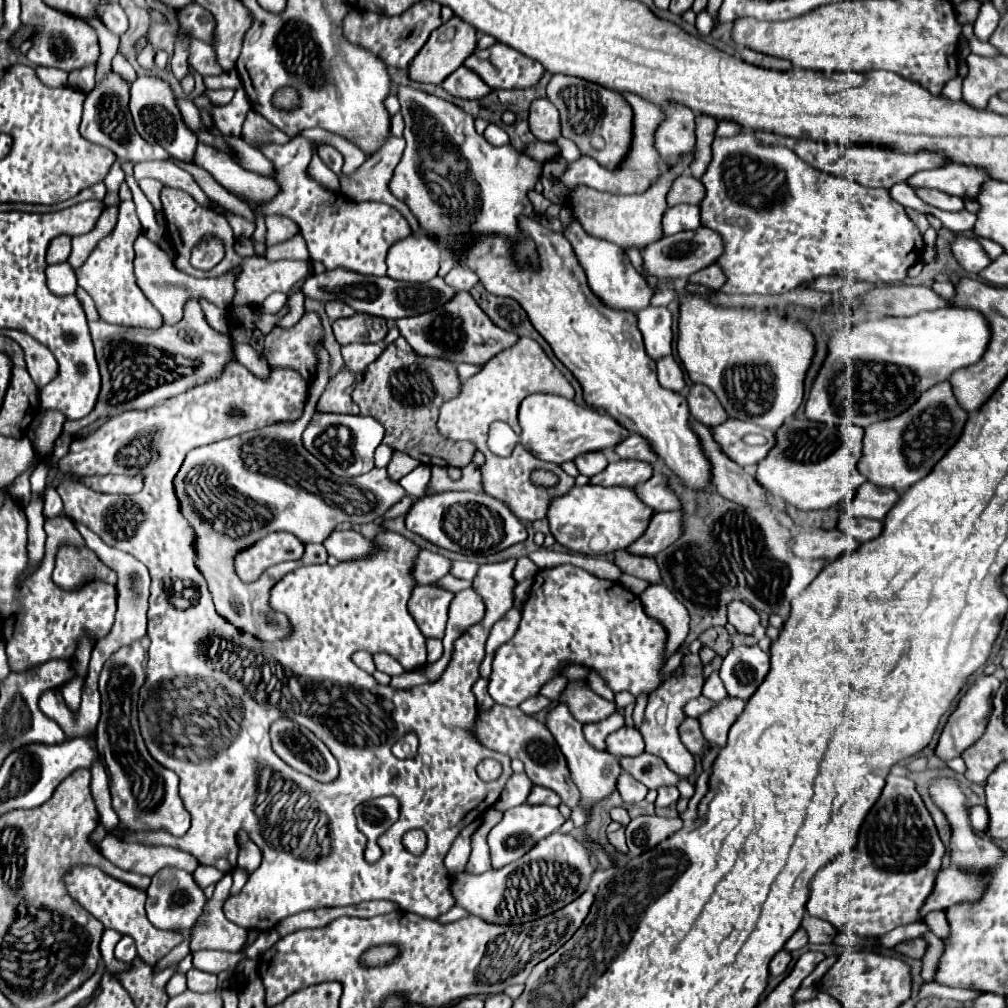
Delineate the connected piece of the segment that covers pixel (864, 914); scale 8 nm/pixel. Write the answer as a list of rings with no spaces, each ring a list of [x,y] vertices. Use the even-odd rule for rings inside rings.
[[[889,774],[879,800],[873,804],[861,826],[857,846],[851,852],[837,854],[833,862],[823,866],[811,880],[811,892],[805,904],[807,914],[827,920],[837,932],[849,932],[863,938],[879,938],[897,926],[911,924],[917,920],[923,900],[931,894],[943,854],[945,846],[939,840],[931,814],[915,790],[915,782],[905,776]]]

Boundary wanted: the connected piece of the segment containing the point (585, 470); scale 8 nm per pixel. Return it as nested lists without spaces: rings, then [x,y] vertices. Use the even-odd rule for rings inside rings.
[[[599,450],[599,452],[591,452],[591,454],[579,454],[579,458],[575,458],[573,464],[577,466],[579,474],[593,476],[593,474],[599,474],[609,464],[609,458],[605,452]]]

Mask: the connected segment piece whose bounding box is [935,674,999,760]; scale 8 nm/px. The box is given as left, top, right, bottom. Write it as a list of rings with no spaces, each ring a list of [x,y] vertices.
[[[979,674],[973,684],[961,694],[959,702],[957,702],[957,708],[949,714],[945,726],[943,726],[943,732],[939,736],[939,744],[937,744],[937,756],[943,758],[943,760],[949,760],[949,758],[955,758],[955,756],[961,756],[961,752],[965,748],[969,748],[985,730],[987,726],[987,718],[991,714],[991,696],[993,692],[999,688],[999,678],[997,676],[987,676],[987,674]]]

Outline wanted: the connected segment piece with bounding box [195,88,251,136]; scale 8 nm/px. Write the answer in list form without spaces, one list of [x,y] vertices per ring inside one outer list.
[[[239,88],[235,92],[235,98],[227,104],[227,106],[211,106],[209,100],[205,96],[199,96],[195,98],[195,106],[205,106],[209,108],[213,120],[215,120],[215,126],[223,132],[223,134],[231,134],[231,136],[241,136],[241,126],[243,126],[243,120],[247,116],[247,112],[251,110],[251,102],[245,94],[243,88]]]

